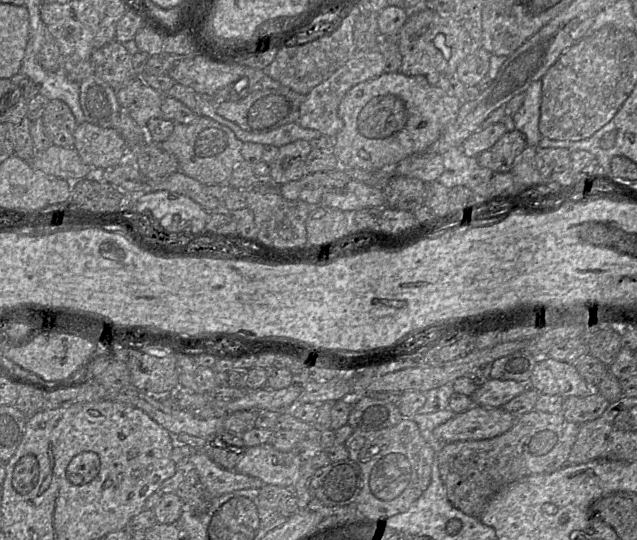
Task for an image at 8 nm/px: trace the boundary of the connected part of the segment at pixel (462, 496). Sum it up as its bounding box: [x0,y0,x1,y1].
[436,410,579,517]

